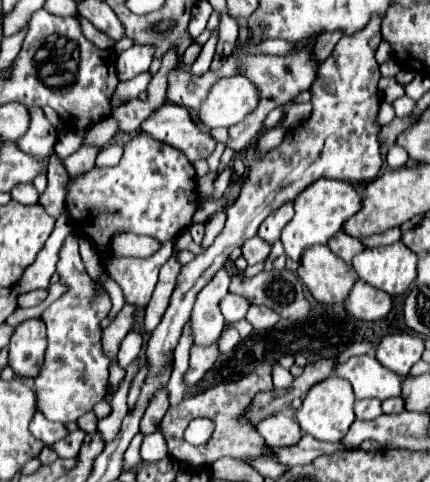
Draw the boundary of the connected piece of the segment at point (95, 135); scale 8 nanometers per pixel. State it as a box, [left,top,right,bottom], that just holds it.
[85,116,119,146]

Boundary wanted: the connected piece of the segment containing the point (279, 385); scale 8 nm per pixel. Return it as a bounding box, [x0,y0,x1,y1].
[273,364,293,390]

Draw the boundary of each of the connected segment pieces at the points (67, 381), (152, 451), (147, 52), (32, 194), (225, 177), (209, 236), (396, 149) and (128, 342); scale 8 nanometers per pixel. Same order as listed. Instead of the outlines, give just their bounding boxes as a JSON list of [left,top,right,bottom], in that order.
[[33,234,111,422],[141,430,167,462],[117,46,153,82],[11,184,37,204],[211,167,233,201],[203,212,227,248],[387,146,409,168],[117,328,143,368]]

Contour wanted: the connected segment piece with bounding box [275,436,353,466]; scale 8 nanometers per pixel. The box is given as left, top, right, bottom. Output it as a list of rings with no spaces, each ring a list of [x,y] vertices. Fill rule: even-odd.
[[[303,436],[301,444],[293,448],[281,448],[275,450],[275,460],[279,460],[285,466],[301,466],[301,464],[311,464],[315,458],[323,454],[335,454],[341,450],[353,450],[341,442],[331,444],[331,442],[319,442],[313,436]]]

